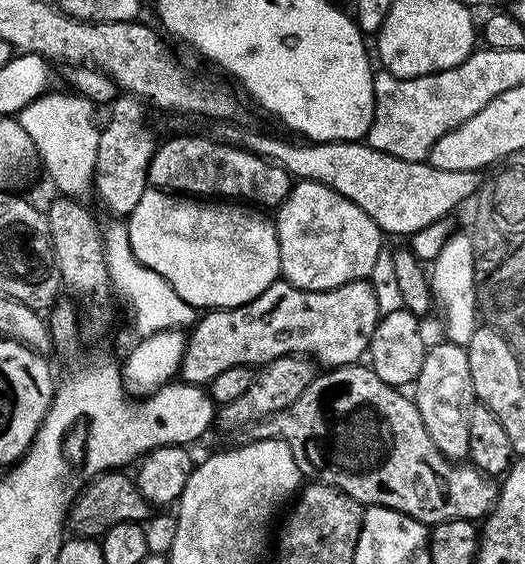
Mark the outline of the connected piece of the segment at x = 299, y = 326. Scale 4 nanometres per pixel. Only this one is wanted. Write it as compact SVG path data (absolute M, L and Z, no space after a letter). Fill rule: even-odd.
M278 280L273 286L266 288L266 292L246 304L231 308L212 308L205 314L208 315L205 318L203 315L187 335L186 352L180 365L179 377L189 384L207 384L214 380L214 376L226 372L226 368L259 368L291 354L307 356L317 363L320 361L324 368L355 366L369 353L371 337L382 317L368 280L342 284L333 290L303 290L289 282Z

